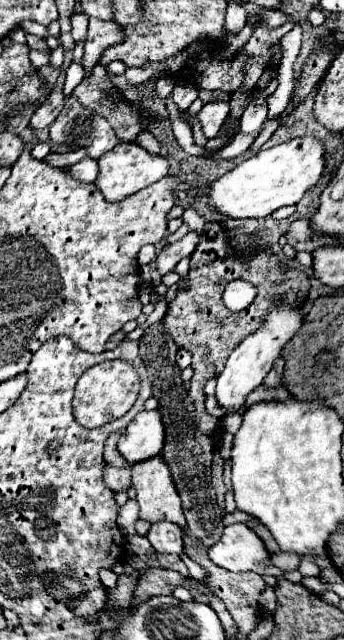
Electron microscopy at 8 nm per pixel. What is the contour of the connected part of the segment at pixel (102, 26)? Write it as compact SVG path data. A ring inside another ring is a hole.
M90 19L88 25L88 37L84 45L84 57L82 57L82 67L84 67L84 77L90 77L92 69L100 63L102 53L124 41L124 31L114 23L114 21L100 21L100 19Z

